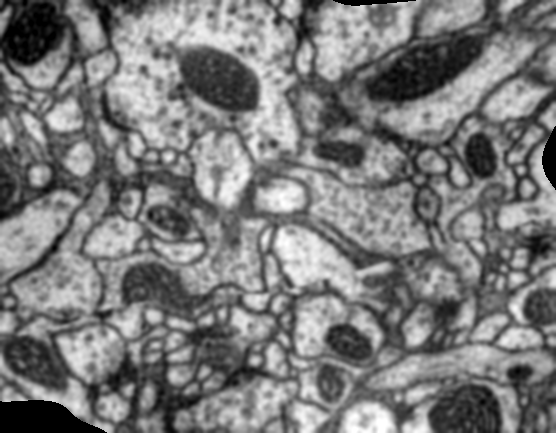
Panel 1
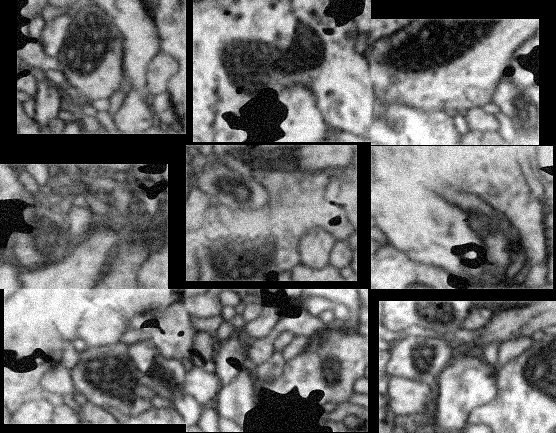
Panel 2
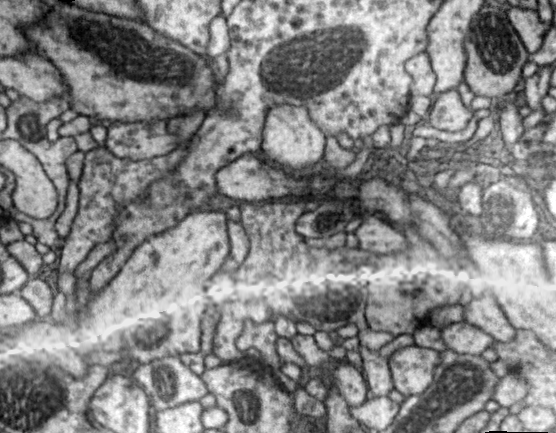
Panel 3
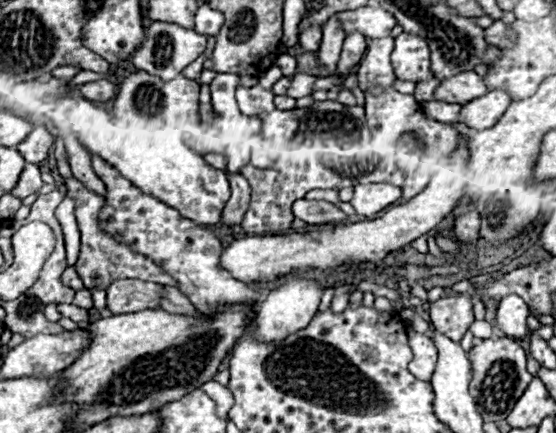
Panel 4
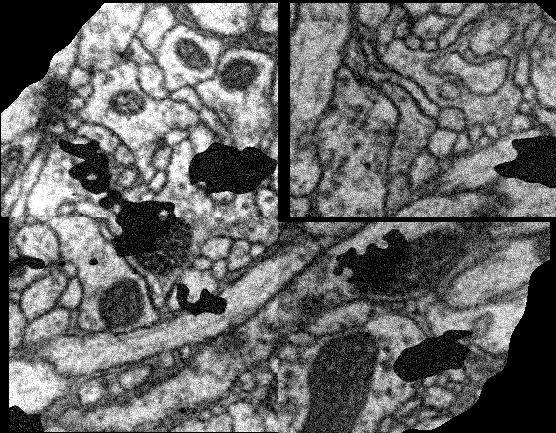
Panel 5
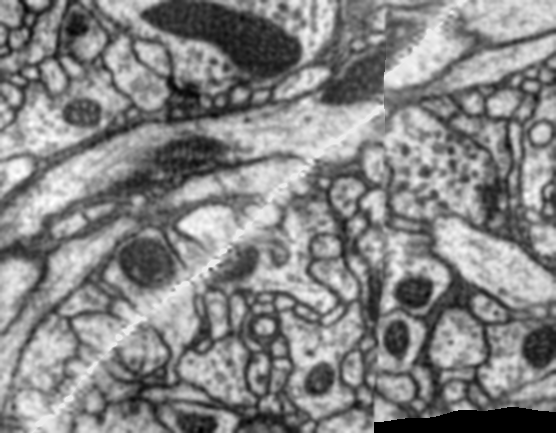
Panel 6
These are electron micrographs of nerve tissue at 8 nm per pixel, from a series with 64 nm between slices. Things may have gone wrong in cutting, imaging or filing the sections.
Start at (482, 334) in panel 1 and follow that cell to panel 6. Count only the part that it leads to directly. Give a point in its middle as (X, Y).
(545, 240)

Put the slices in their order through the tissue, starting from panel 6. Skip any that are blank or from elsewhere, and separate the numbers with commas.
6, 5, 4, 3, 2, 1

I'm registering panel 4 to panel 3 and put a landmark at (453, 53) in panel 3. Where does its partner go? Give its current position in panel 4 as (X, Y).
(455, 378)

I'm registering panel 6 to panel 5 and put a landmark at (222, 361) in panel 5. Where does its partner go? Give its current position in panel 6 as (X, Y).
(170, 151)

